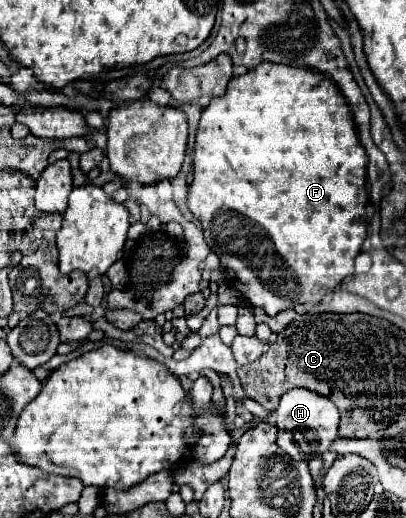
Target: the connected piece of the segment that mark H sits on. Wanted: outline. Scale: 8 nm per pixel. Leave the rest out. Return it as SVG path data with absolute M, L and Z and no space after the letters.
M291 389L281 397L281 403L279 403L279 409L275 411L273 421L279 429L277 445L293 459L311 461L313 457L323 455L333 443L333 439L337 437L339 411L331 399L319 393L313 393L307 389Z

